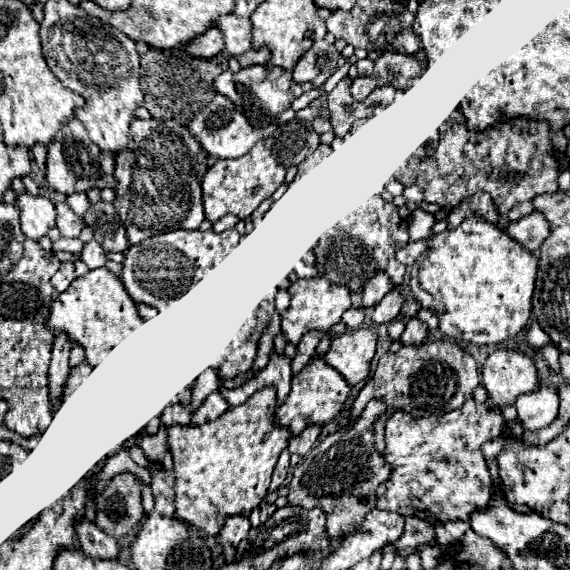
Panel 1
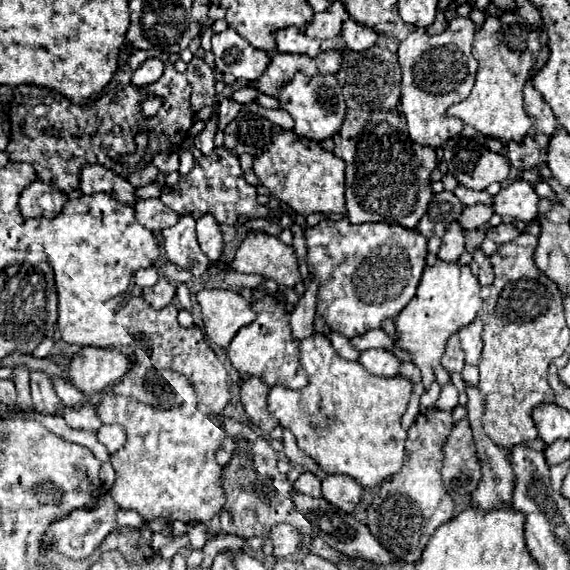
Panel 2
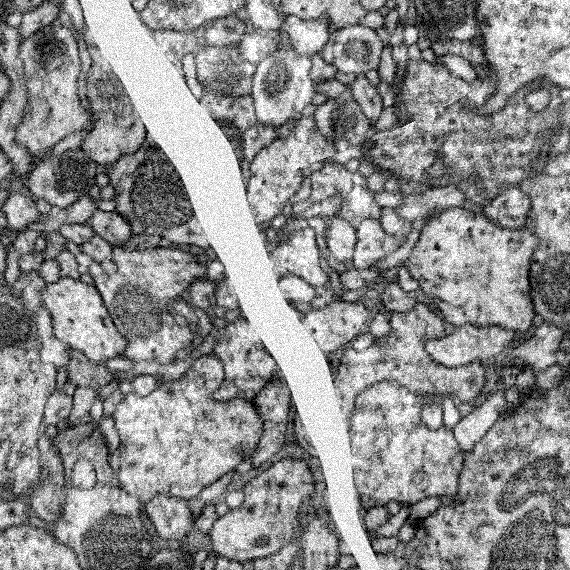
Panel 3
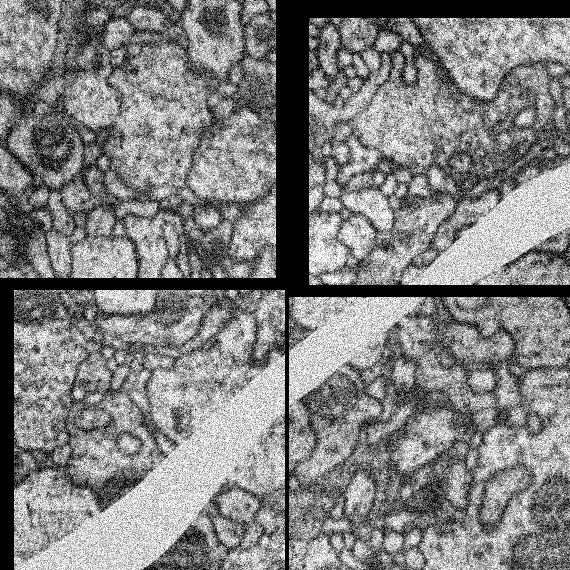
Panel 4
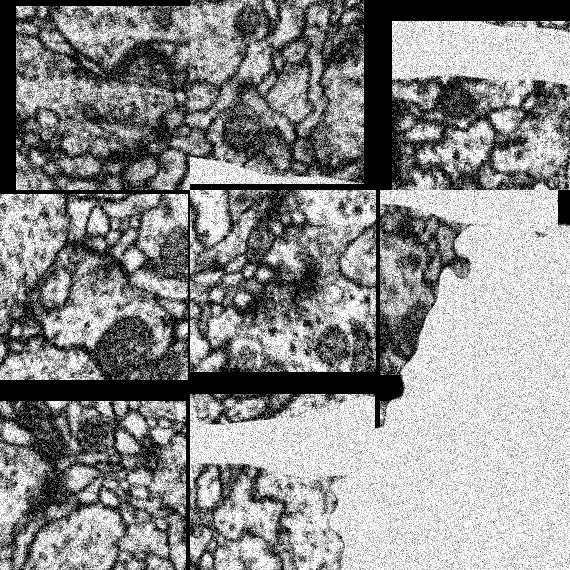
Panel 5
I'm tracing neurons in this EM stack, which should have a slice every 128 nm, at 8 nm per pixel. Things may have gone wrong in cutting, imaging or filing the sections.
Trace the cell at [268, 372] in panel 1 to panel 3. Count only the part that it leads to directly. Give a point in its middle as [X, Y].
[201, 294]

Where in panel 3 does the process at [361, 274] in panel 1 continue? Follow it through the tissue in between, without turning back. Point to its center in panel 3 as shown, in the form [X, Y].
[357, 203]

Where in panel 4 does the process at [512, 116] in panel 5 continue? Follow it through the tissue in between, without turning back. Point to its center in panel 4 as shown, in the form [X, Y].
[344, 278]

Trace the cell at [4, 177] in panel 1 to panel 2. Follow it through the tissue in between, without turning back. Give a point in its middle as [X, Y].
[530, 154]

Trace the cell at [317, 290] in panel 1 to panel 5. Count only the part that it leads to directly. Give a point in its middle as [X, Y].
[463, 102]

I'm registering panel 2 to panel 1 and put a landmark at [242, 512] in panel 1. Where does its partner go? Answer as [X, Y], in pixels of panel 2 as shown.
[332, 478]

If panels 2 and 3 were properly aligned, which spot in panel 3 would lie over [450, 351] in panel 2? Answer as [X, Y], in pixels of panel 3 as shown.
[78, 375]

